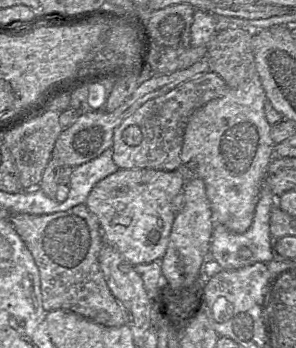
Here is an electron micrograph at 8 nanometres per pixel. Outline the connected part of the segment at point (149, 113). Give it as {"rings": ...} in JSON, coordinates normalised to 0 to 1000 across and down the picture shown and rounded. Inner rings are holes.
{"rings":[[[706,204],[497,290],[385,374],[375,420],[385,468],[402,486],[601,489],[639,339],[669,310],[757,273],[770,256],[736,213]]]}

